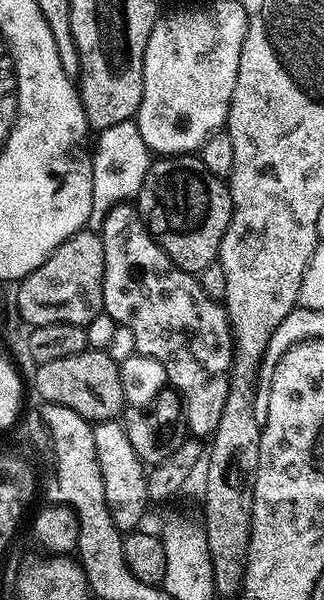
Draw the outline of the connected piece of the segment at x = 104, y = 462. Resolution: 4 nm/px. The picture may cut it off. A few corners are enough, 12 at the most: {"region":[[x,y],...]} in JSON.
{"region":[[119,420],[93,428],[106,503],[121,531],[150,507],[145,462]]}

